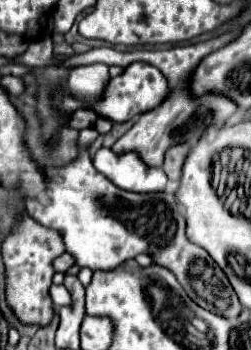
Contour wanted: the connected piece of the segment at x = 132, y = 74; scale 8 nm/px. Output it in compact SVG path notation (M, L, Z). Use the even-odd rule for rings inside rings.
M135 61L129 67L125 67L125 71L119 77L113 77L101 97L101 103L93 105L93 109L97 111L97 115L101 117L109 117L111 121L127 121L139 113L145 113L153 107L157 107L157 103L165 97L167 85L165 85L165 77L163 73L143 61Z

